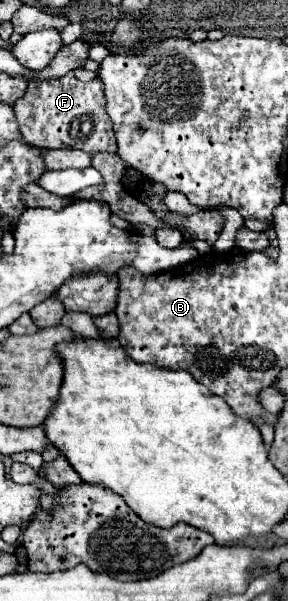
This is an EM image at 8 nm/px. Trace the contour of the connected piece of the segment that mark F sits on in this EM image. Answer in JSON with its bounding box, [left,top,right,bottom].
[16,72,116,154]

